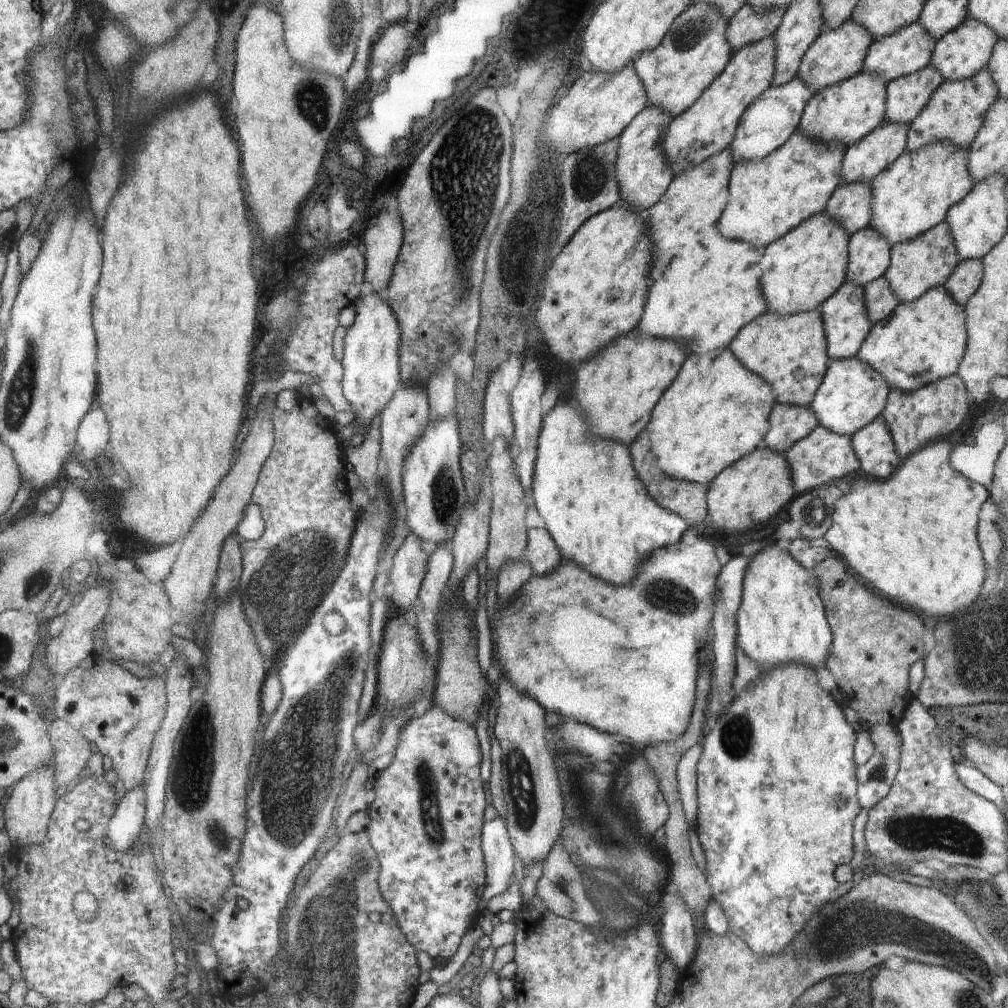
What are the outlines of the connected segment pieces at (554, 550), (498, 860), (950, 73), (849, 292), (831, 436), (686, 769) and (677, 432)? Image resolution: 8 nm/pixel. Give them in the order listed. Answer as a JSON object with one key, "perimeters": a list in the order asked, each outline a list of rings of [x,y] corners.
{"perimeters":[[[[532,528],[532,542],[528,542],[528,566],[532,568],[534,576],[544,578],[546,574],[552,574],[558,570],[563,558],[559,548],[555,546],[555,540],[545,528]]],[[[502,816],[483,828],[483,852],[487,859],[487,882],[484,890],[484,910],[488,901],[504,893],[514,875],[514,852]]],[[[967,16],[960,27],[937,40],[931,57],[931,66],[936,72],[940,72],[943,82],[966,80],[966,78],[975,77],[976,74],[987,68],[997,44],[998,35],[995,30],[986,26],[984,22],[978,22]]],[[[848,280],[835,296],[825,301],[819,309],[823,326],[826,328],[827,354],[831,357],[831,360],[842,360],[842,358],[858,356],[863,343],[874,328],[874,323],[867,313],[866,292],[863,287]]],[[[819,426],[802,441],[796,442],[787,451],[785,457],[790,464],[791,476],[796,486],[796,496],[818,486],[832,485],[835,479],[850,480],[860,474],[860,462],[851,446],[851,438],[836,434],[824,426]]],[[[702,742],[688,750],[678,765],[679,794],[682,796],[688,823],[692,827],[692,842],[698,840],[698,832],[696,831],[698,813],[697,768],[700,756],[702,756]]],[[[726,349],[712,362],[708,374],[701,374],[695,366],[699,356],[689,354],[676,379],[652,410],[648,434],[651,452],[664,474],[698,484],[709,485],[728,466],[740,458],[747,457],[756,449],[768,448],[768,434],[772,434],[772,410],[776,410],[778,399],[770,383],[744,368],[730,350]]]]}

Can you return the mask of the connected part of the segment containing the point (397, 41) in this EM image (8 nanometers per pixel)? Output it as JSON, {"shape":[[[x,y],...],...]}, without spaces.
{"shape":[[[390,24],[372,46],[368,62],[368,78],[376,84],[392,76],[392,68],[402,64],[410,48],[410,32],[404,24]]]}

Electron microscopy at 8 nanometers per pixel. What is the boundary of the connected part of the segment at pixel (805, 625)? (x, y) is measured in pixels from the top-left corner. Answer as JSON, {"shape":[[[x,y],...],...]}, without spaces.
{"shape":[[[770,544],[752,555],[744,574],[742,602],[736,621],[738,646],[756,662],[760,672],[788,664],[814,669],[826,664],[832,634],[824,604],[810,586],[808,570],[780,545]]]}

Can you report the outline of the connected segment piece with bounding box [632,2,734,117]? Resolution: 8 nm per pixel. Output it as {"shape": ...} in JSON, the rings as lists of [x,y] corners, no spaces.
{"shape":[[[694,2],[680,14],[663,44],[632,62],[636,75],[647,92],[648,106],[662,108],[673,117],[688,110],[702,92],[724,72],[734,55],[727,40],[727,27],[728,21],[720,14],[720,10],[706,2]]]}

